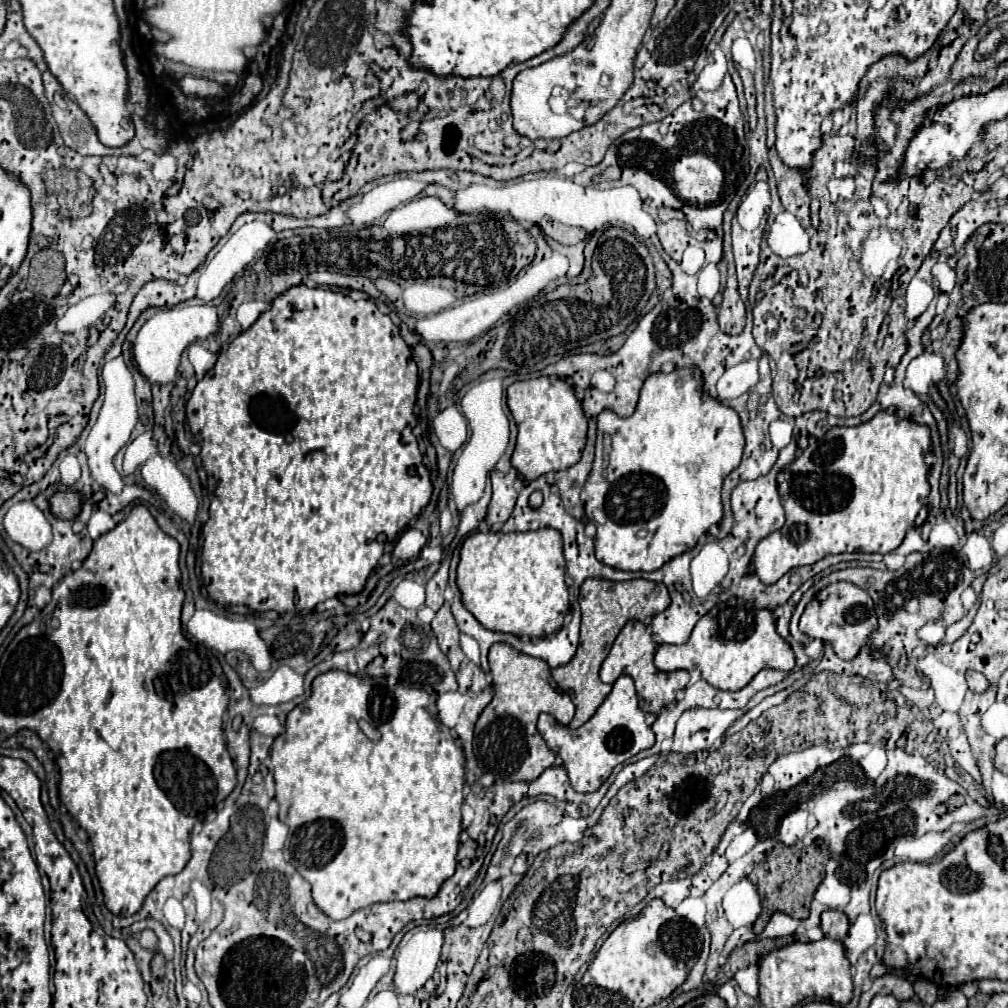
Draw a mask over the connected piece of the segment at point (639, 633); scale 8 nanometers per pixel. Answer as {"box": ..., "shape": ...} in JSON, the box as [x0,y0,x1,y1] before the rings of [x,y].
{"box":[600,621,690,713],"shape":[[[628,621],[624,625],[624,629],[620,631],[620,635],[616,637],[616,641],[614,641],[614,645],[612,645],[608,657],[604,659],[602,669],[600,669],[600,679],[604,683],[614,683],[616,677],[630,675],[634,679],[634,685],[638,691],[640,709],[646,713],[656,713],[662,707],[670,705],[676,699],[678,691],[682,691],[690,679],[688,671],[672,671],[672,673],[658,671],[652,663],[654,651],[656,651],[656,643],[654,643],[654,637],[648,631],[648,627],[642,621]]]}

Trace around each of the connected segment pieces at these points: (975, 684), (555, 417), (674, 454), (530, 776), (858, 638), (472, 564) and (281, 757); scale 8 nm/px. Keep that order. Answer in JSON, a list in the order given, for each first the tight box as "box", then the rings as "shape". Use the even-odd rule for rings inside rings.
[{"box":[966,671,988,693],"shape":[[[972,671],[972,675],[966,675],[966,679],[968,679],[968,681],[972,679],[972,683],[968,683],[968,687],[970,687],[970,691],[974,691],[974,693],[984,693],[984,691],[988,689],[988,681],[986,681],[986,677],[984,677],[982,673]]]},{"box":[508,377,588,477],"shape":[[[536,377],[516,381],[508,387],[508,407],[518,425],[518,441],[512,455],[512,465],[526,477],[562,471],[580,461],[586,445],[588,419],[574,389],[560,377]]]},{"box":[582,367,744,571],"shape":[[[684,367],[670,373],[652,373],[644,381],[638,407],[630,417],[618,417],[612,409],[604,409],[598,415],[596,457],[582,489],[586,515],[592,515],[594,509],[604,509],[610,519],[606,525],[598,525],[598,533],[594,537],[596,557],[602,563],[622,571],[656,571],[670,559],[690,551],[710,529],[710,525],[722,521],[724,511],[720,489],[724,479],[740,465],[742,451],[744,433],[738,413],[706,393],[700,371]],[[604,433],[612,435],[610,479],[600,479]],[[640,529],[648,529],[648,535],[638,537]]]},{"box":[474,643,574,781],"shape":[[[496,643],[490,647],[488,661],[494,699],[476,721],[474,755],[484,773],[506,781],[534,781],[544,769],[552,767],[556,759],[536,729],[540,713],[550,713],[558,723],[570,723],[574,717],[574,703],[552,683],[550,667],[542,659],[528,657],[508,643]]]},{"box":[800,581,878,659],"shape":[[[838,581],[824,587],[804,609],[800,617],[800,631],[808,637],[832,643],[840,659],[858,657],[862,647],[868,647],[868,637],[876,631],[878,617],[874,611],[874,601],[866,589],[852,585],[848,581]]]},{"box":[458,527,570,637],"shape":[[[546,527],[526,533],[472,533],[460,551],[458,587],[464,607],[492,631],[546,637],[556,633],[570,609],[564,581],[566,561],[560,531]]]},{"box":[272,669,466,921],"shape":[[[340,669],[326,671],[312,681],[312,695],[308,701],[294,707],[286,717],[286,731],[284,737],[278,735],[274,739],[272,751],[272,765],[274,765],[275,800],[279,804],[278,818],[282,819],[290,833],[288,833],[288,849],[292,855],[292,863],[298,873],[312,885],[314,903],[334,921],[346,919],[354,911],[368,907],[378,901],[408,901],[412,897],[434,897],[440,885],[454,875],[456,871],[456,853],[460,845],[460,831],[462,831],[462,803],[464,803],[464,783],[466,783],[466,757],[452,735],[452,731],[442,725],[436,709],[436,699],[424,693],[422,689],[386,685],[386,677],[368,677],[368,675],[352,675]],[[358,721],[368,721],[378,733],[380,741],[372,741],[358,725]]]}]

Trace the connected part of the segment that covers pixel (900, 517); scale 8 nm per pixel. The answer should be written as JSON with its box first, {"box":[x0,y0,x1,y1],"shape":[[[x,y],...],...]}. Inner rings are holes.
{"box":[754,411,932,585],"shape":[[[880,411],[876,413],[870,421],[858,425],[858,427],[832,427],[822,439],[812,439],[810,445],[802,451],[800,457],[796,457],[782,473],[782,479],[780,479],[780,485],[778,485],[778,491],[780,491],[780,497],[782,497],[782,505],[786,509],[786,523],[782,529],[770,533],[768,537],[764,537],[758,545],[756,545],[756,553],[754,553],[754,567],[756,567],[756,575],[760,577],[762,583],[770,585],[770,583],[776,583],[784,573],[788,573],[790,569],[794,567],[802,567],[802,565],[812,565],[816,561],[820,561],[822,557],[830,555],[830,553],[854,553],[854,551],[862,551],[862,553],[890,553],[894,551],[908,529],[914,527],[914,519],[918,515],[918,511],[922,509],[922,505],[926,505],[926,497],[930,493],[930,485],[928,485],[928,465],[924,461],[926,453],[930,451],[932,443],[930,443],[930,429],[926,425],[918,425],[910,419],[900,419],[896,415],[890,415],[886,411]]]}

